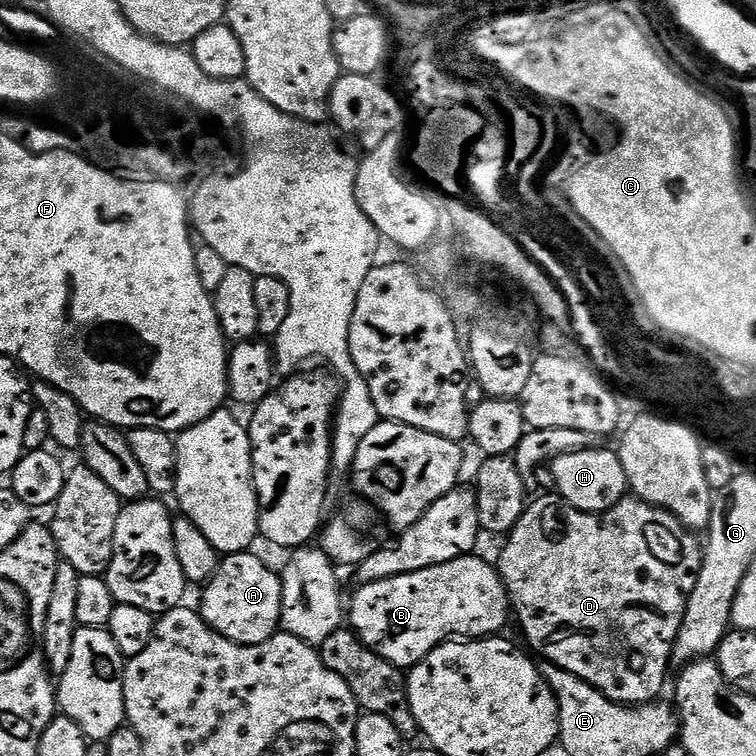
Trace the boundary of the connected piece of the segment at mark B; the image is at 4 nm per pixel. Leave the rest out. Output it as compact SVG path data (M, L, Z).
M480 554L459 556L457 560L451 560L445 564L439 564L438 566L430 566L426 570L418 570L414 574L402 574L394 578L386 578L382 582L360 584L357 589L357 592L352 596L352 600L350 596L350 627L352 631L356 633L358 639L360 639L366 647L370 650L374 650L382 658L386 658L386 662L390 662L393 666L401 670L410 670L414 665L421 664L439 644L451 641L453 638L495 637L497 634L503 633L500 631L507 626L508 616L510 620L510 601L508 599L508 591L504 585L504 579L500 577L499 571L497 571L493 565L491 568L491 566L480 557Z

